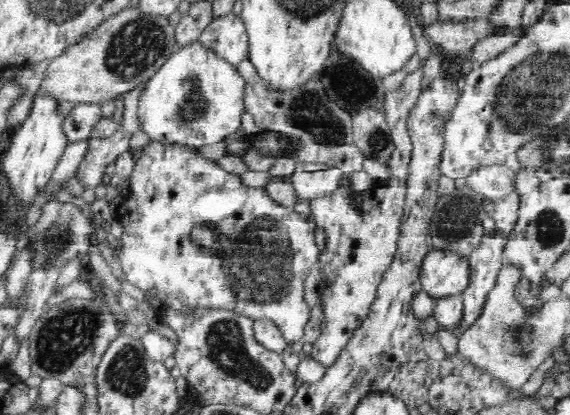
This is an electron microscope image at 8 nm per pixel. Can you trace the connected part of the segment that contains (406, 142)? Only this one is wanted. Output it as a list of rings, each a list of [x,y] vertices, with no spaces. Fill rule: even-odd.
[[[421,62],[418,70],[408,74],[398,89],[386,91],[385,94],[385,115],[394,143],[394,150],[385,164],[390,168],[390,176],[362,194],[354,194],[350,173],[344,173],[336,190],[310,201],[315,222],[317,226],[324,228],[327,236],[326,246],[319,252],[316,264],[321,278],[317,300],[322,306],[325,322],[320,336],[312,346],[307,347],[306,354],[325,367],[336,362],[353,332],[365,319],[377,297],[383,274],[390,268],[396,254],[413,149],[408,132],[408,118],[422,92],[420,82],[424,77],[424,64],[425,62]]]

